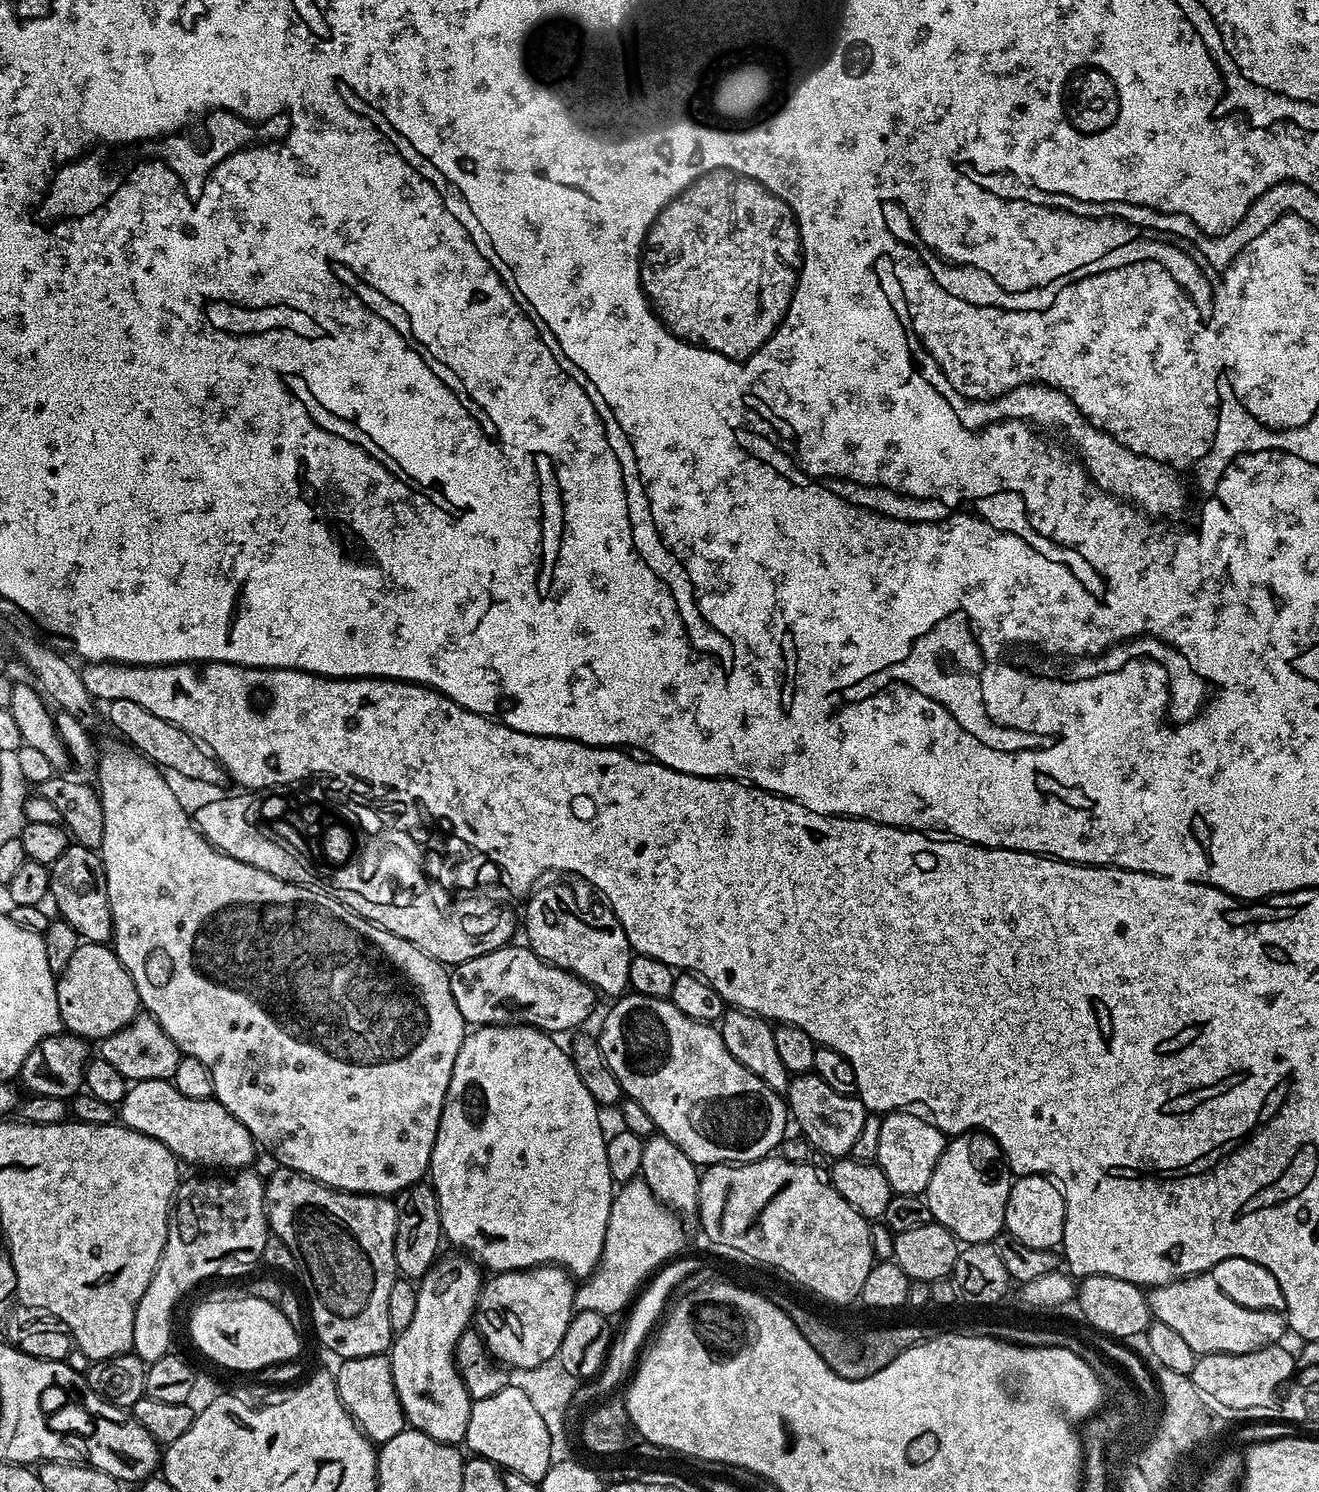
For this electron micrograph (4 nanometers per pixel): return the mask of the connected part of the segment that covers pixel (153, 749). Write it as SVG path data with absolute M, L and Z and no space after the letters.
M126 698L107 701L106 708L109 722L125 736L123 739L165 773L177 772L178 775L185 776L188 780L197 780L200 784L220 784L226 780L220 761L186 730L166 722L166 718L158 718L158 714L150 714L150 710Z

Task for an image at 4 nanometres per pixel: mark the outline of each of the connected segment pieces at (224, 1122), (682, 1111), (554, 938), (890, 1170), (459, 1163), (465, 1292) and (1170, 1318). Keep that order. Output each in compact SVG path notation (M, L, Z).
M137 1080L128 1089L118 1106L119 1123L138 1130L166 1146L177 1161L197 1164L200 1170L232 1168L244 1170L258 1153L250 1130L226 1110L215 1098L186 1098L178 1094L171 1080Z
M624 994L613 1004L616 1005L605 1014L604 1025L598 1031L600 1049L614 1078L618 1078L621 1093L646 1110L659 1135L674 1142L697 1166L748 1164L777 1151L788 1124L790 1128L785 1097L770 1090L758 1074L750 1074L750 1070L726 1050L719 1027L682 1014L671 999Z
M548 884L545 888L539 888L537 887L527 897L528 905L524 908L524 916L522 912L522 932L528 935L527 947L548 964L558 966L567 972L573 972L575 976L585 980L591 988L596 989L601 997L619 997L628 988L630 962L634 953L626 938L626 930L622 930L612 909L604 906L601 907L601 912L591 912L590 909L583 908L579 898L564 884Z
M912 1110L889 1112L881 1119L878 1130L878 1154L874 1162L882 1174L886 1174L886 1182L890 1182L893 1193L898 1196L927 1193L934 1166L938 1166L938 1158L942 1158L946 1143L945 1133L931 1119L915 1116L914 1113Z
M486 1024L473 1027L465 1035L462 1046L458 1050L458 1058L454 1058L454 1074L450 1074L450 1086L446 1090L446 1102L432 1147L430 1180L436 1189L436 1197L440 1203L440 1230L443 1239L447 1243L449 1240L450 1243L457 1244L460 1248L468 1248L475 1236L484 1235L492 1244L474 1245L472 1256L476 1260L481 1260L492 1274L519 1272L521 1268L547 1265L555 1261L552 1259L560 1252L556 1243L567 1232L596 1228L596 1232L602 1234L610 1218L614 1181L607 1166L606 1133L604 1134L604 1128L600 1125L601 1109L590 1094L590 1090L582 1086L582 1078L578 1078L578 1070L574 1070L571 1055L565 1049L563 1052L552 1040L555 1039L549 1033L540 1028L532 1028L528 1024Z
M429 1274L419 1281L416 1294L414 1318L411 1319L410 1326L398 1333L390 1349L396 1393L400 1395L400 1404L411 1427L445 1442L460 1442L464 1439L474 1401L468 1394L465 1377L456 1368L456 1344L465 1339L464 1331L467 1330L472 1315L478 1312L478 1292L475 1287L467 1288L460 1276Z
M1211 1274L1186 1276L1169 1284L1157 1284L1147 1289L1146 1297L1149 1313L1166 1322L1170 1330L1186 1341L1190 1350L1201 1356L1215 1352L1253 1352L1266 1344L1283 1341L1286 1336L1286 1320L1279 1311L1248 1309L1239 1305L1218 1288Z

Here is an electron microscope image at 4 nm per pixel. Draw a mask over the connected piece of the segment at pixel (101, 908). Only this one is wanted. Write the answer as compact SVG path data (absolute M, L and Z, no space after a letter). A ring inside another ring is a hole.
M71 843L49 867L51 886L59 917L73 926L83 941L93 944L109 943L113 922L106 894L104 868L99 855L91 848Z

